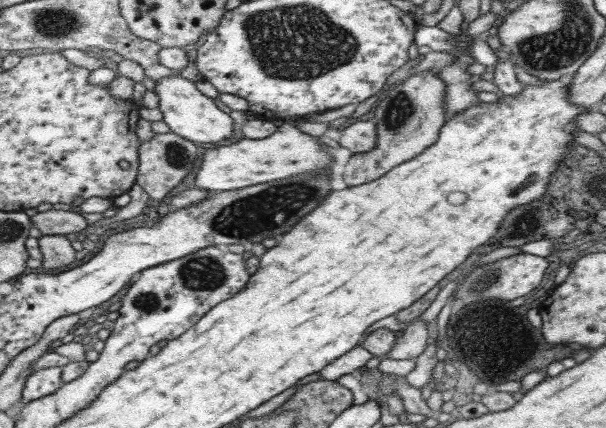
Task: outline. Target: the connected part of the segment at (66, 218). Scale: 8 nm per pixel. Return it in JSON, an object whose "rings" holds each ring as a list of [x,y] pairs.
{"rings":[[[51,209],[38,212],[30,218],[32,226],[45,236],[80,233],[87,227],[86,218],[82,216],[82,212]]]}

